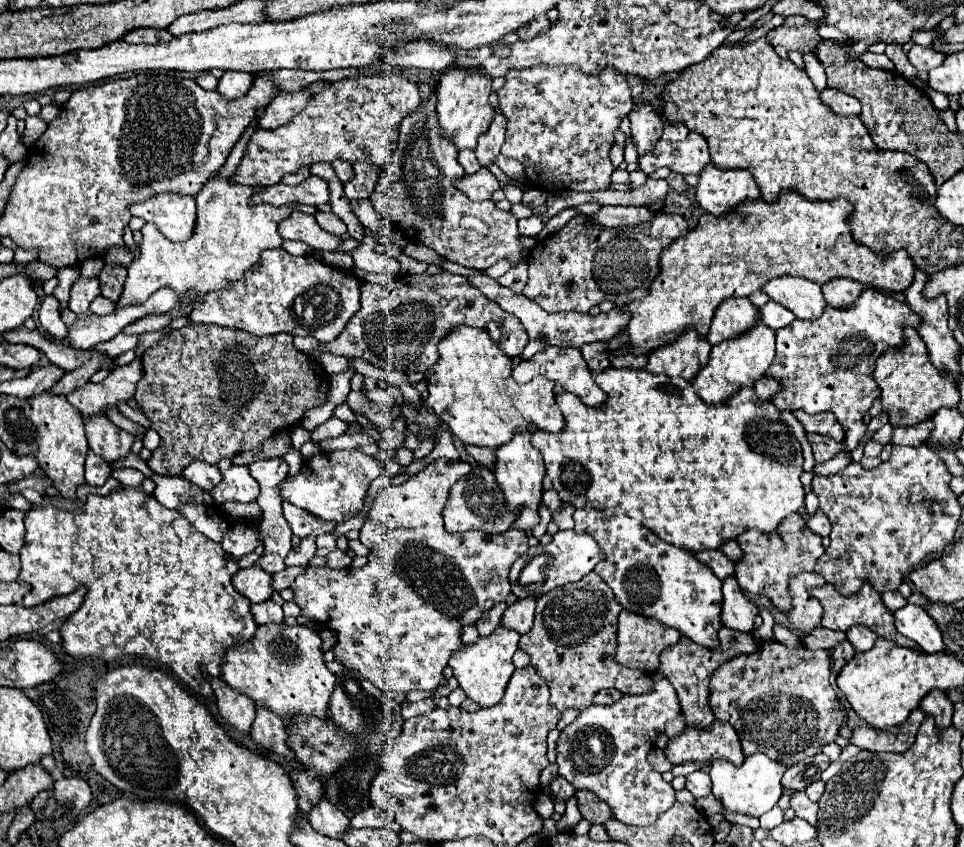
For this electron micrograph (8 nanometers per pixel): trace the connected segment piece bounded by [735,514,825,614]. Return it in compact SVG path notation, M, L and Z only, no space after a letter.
M799 514L787 516L775 532L743 532L737 536L737 544L743 550L743 558L735 562L735 578L739 586L751 594L767 596L783 614L791 610L791 596L787 592L787 580L803 570L813 570L815 562L823 556L825 548L821 544L821 536L813 534Z

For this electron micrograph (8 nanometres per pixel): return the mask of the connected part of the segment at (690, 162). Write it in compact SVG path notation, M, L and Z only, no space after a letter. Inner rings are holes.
M667 124L653 152L639 156L639 168L645 174L657 168L671 168L677 174L699 174L711 162L707 140L679 124Z

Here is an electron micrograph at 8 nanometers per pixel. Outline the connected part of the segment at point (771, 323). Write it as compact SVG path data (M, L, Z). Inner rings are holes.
M769 300L761 308L761 316L763 316L763 322L773 330L779 330L779 328L783 328L783 326L787 326L787 324L791 324L795 320L793 312L789 312L785 306L781 306L781 304L773 302L773 300Z

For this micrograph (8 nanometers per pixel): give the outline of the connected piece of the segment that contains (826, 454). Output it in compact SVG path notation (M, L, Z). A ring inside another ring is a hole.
M807 434L811 446L813 446L813 456L817 462L827 462L831 460L837 452L845 450L847 452L847 444L841 444L841 442L835 442L831 438L825 438L825 436L815 436L815 434Z

